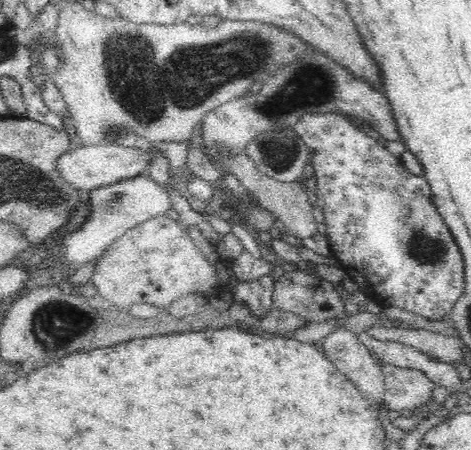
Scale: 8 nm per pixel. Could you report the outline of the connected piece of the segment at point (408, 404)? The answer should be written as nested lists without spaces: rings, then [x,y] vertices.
[[[395,365],[381,366],[385,374],[384,401],[390,410],[415,411],[419,405],[429,404],[436,385],[418,369],[405,369]]]

